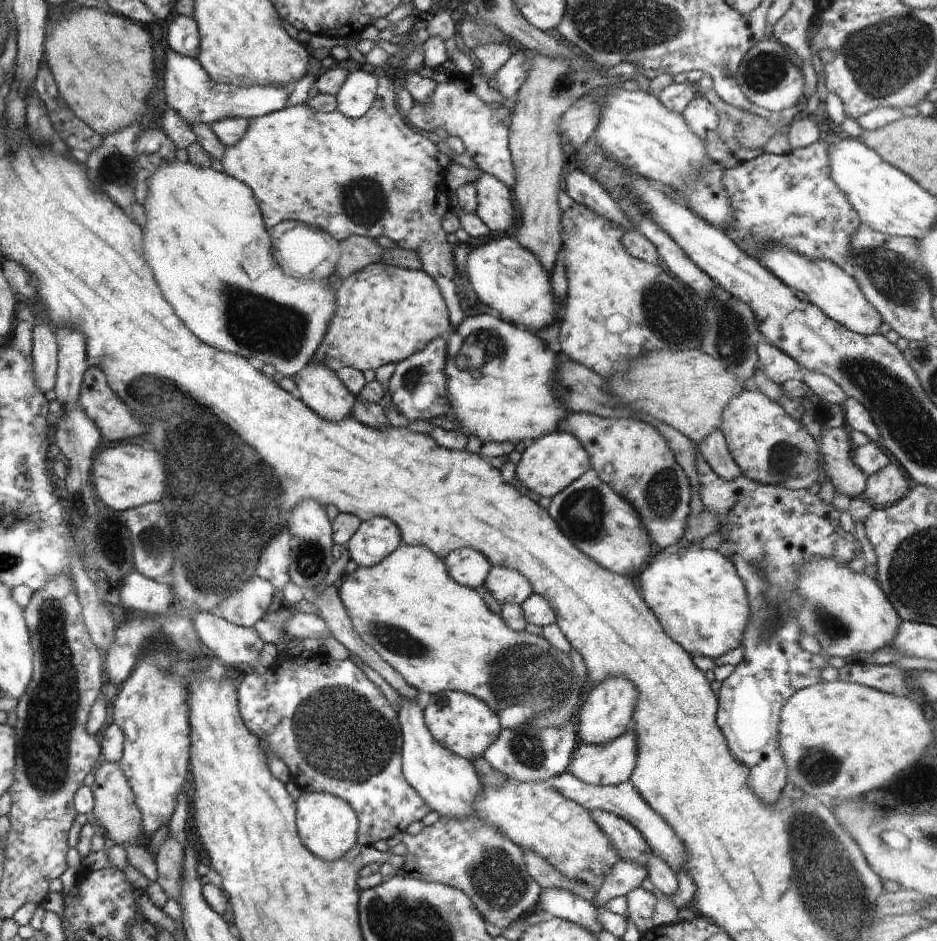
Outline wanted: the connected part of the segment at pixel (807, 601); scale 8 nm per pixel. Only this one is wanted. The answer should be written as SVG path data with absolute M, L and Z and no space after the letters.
M812 558L800 572L798 594L804 596L804 604L798 610L796 622L804 634L818 640L821 652L828 656L846 658L892 647L902 620L870 576L852 572L849 566L840 566L832 558Z

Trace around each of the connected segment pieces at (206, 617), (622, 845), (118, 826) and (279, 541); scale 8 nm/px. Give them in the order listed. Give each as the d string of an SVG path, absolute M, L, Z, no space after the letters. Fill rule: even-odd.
M196 612L192 618L194 632L198 634L204 648L208 648L211 656L216 656L226 668L236 668L238 664L246 662L256 670L262 670L263 665L258 662L258 656L265 642L253 627L241 627L228 622L212 612Z
M594 809L591 811L594 822L598 828L610 838L612 846L618 850L618 856L622 860L634 860L642 868L646 869L650 860L650 847L644 837L624 818L620 818L614 812Z
M102 762L102 766L95 770L95 784L91 787L95 798L93 808L94 818L107 838L114 840L115 844L126 846L126 844L147 844L142 832L142 814L136 803L136 798L129 779L125 777L124 771L119 763Z
M286 526L280 528L278 538L266 546L264 554L258 560L255 574L268 580L276 591L284 590L284 586L290 581L288 568L290 566L290 537Z

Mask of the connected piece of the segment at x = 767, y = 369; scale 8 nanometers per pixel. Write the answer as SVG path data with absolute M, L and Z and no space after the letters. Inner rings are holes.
M759 343L757 353L760 370L772 382L781 385L788 380L801 380L802 372L799 364L774 345Z

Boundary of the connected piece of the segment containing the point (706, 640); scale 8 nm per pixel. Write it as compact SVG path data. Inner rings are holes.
M696 545L684 546L674 552L658 550L640 574L640 592L646 606L658 618L662 630L691 656L720 658L740 646L748 626L750 604L748 594L734 565L716 549L702 549Z

